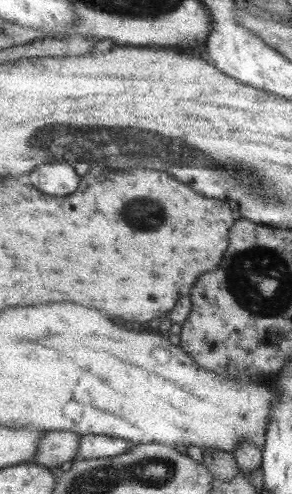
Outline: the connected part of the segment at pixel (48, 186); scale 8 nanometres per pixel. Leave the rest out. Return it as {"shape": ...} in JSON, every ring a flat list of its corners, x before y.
{"shape":[[48,163,40,165,31,174,31,184,40,190,60,196,60,194,74,194,82,182,83,176,76,172,76,168,68,163]]}

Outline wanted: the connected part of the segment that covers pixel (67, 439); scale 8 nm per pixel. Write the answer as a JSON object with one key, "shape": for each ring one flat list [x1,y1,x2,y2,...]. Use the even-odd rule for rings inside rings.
{"shape":[[50,432,42,439,34,462,42,467,56,468,81,458,82,436,76,432]]}

